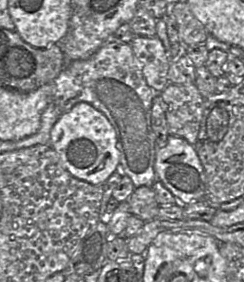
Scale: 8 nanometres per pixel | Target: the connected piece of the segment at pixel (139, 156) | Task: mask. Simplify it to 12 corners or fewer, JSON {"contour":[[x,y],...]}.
{"contour":[[107,41],[53,80],[61,114],[87,102],[116,131],[119,169],[152,187],[155,136],[130,43]]}

